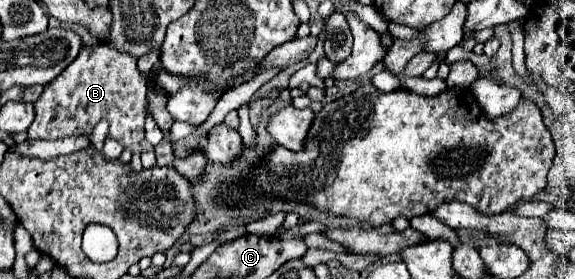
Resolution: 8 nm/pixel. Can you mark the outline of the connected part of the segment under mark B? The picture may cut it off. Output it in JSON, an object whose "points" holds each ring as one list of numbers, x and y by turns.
{"points":[[101,43,83,47,79,57,75,57,75,61,43,89,41,97,35,101,35,121,27,131,27,139,63,139,75,135,91,137,91,131,103,117,109,123,109,137,123,147,131,147,145,139,145,115,147,83,137,71,137,59]]}

